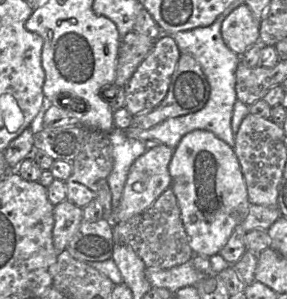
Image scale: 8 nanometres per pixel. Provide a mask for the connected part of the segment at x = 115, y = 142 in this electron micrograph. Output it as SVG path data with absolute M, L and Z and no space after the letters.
M115 128L108 137L113 157L107 182L112 195L112 209L118 207L131 165L147 150L145 142L130 138L124 130Z

